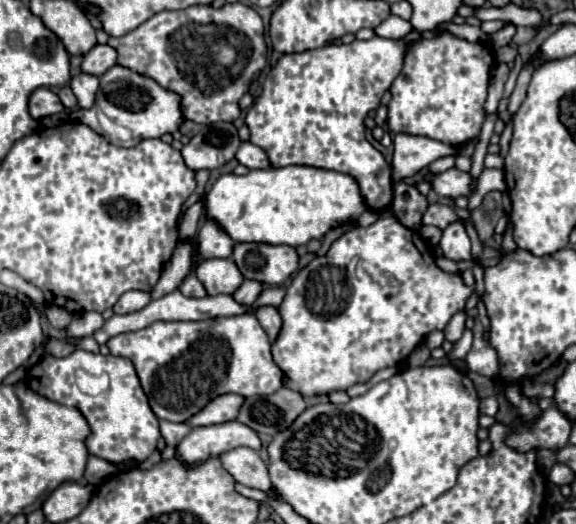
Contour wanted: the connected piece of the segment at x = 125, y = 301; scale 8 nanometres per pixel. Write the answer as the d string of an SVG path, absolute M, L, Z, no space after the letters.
M129 290L129 292L125 292L125 294L117 300L117 304L113 306L113 312L115 312L115 314L131 314L131 312L137 312L137 310L145 308L149 302L151 302L149 292Z

